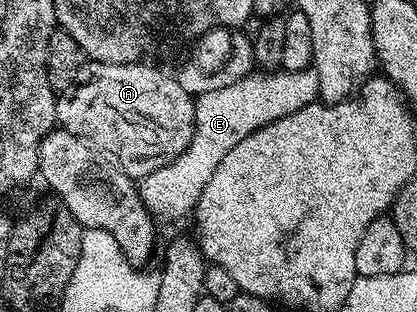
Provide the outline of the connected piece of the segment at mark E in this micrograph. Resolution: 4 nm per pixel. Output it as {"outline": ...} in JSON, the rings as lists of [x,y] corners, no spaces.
{"outline":[[[254,73],[227,86],[225,95],[216,90],[196,98],[196,125],[187,149],[175,161],[155,170],[138,184],[140,199],[154,218],[175,221],[187,214],[190,216],[223,157],[244,137],[251,135],[250,131],[245,131],[245,123],[257,123],[259,128],[271,123],[270,119],[257,119],[257,115],[253,115],[253,83],[261,83],[261,73]]]}

